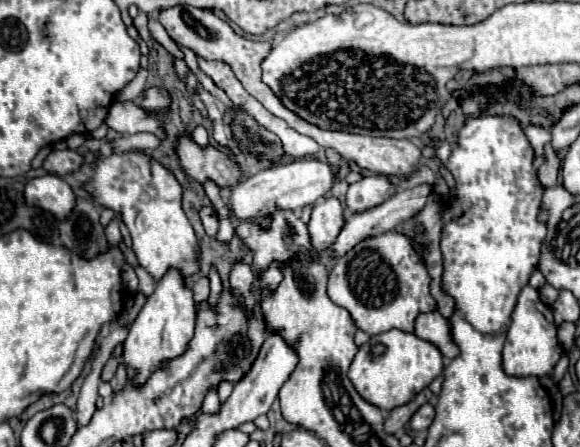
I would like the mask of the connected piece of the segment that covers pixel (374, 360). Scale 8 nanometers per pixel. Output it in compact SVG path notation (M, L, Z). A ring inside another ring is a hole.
M390 329L382 335L372 335L370 341L358 349L350 363L348 379L364 401L382 411L390 411L414 399L416 393L428 387L432 379L442 373L442 367L442 355L432 343L416 337L414 333Z

